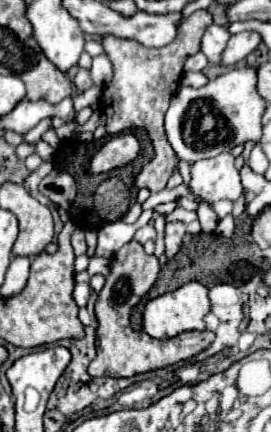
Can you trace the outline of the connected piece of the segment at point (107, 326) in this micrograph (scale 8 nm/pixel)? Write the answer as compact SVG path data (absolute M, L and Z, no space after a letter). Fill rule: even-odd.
M138 241L126 243L110 263L110 275L106 277L104 289L98 293L96 299L96 319L98 319L98 331L96 331L96 359L90 363L88 371L92 377L110 375L110 377L134 377L138 373L154 371L160 367L174 365L178 361L190 359L204 351L212 341L212 331L186 331L172 339L152 339L150 335L142 331L134 331L130 327L130 311L132 307L150 291L150 287L156 283L160 273L158 259L154 255L146 255L142 245Z

